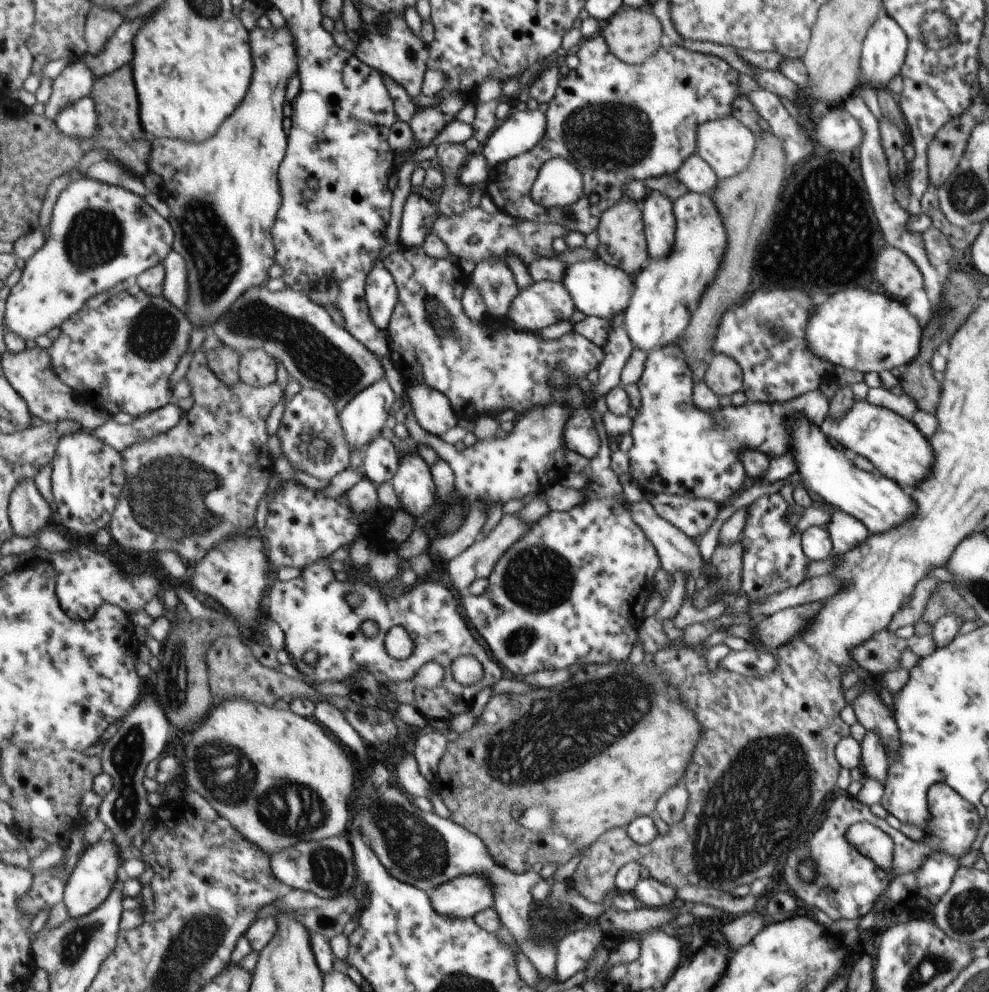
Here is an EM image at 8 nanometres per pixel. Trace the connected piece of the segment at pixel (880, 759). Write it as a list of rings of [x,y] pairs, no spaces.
[[[866,731],[860,744],[860,770],[863,776],[883,784],[889,760],[875,732]]]

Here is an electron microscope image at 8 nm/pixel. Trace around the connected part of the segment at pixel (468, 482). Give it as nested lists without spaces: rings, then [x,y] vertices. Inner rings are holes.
[[[405,394],[401,407],[406,412],[403,423],[408,436],[417,443],[430,446],[439,459],[443,459],[450,465],[454,476],[454,491],[449,502],[445,502],[439,516],[425,526],[427,534],[433,534],[435,537],[453,534],[461,526],[467,508],[475,500],[480,500],[487,512],[489,506],[497,501],[503,505],[508,500],[519,500],[529,494],[539,496],[545,487],[562,484],[569,471],[563,452],[567,449],[564,444],[564,427],[570,416],[570,408],[563,403],[551,401],[545,406],[533,405],[514,418],[511,431],[503,438],[477,439],[472,446],[465,447],[461,452],[458,452],[453,445],[442,442],[435,435],[425,432],[415,422]]]

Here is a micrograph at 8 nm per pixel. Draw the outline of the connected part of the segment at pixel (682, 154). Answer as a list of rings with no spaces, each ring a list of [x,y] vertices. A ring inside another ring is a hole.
[[[597,31],[595,34],[592,34],[590,37],[585,38],[585,40],[582,41],[581,47],[577,51],[576,56],[579,61],[578,66],[575,69],[571,69],[565,78],[558,79],[554,98],[550,100],[548,107],[545,110],[546,127],[542,139],[530,151],[511,157],[509,160],[493,166],[491,173],[489,173],[483,183],[486,188],[485,194],[487,194],[487,196],[493,201],[497,210],[505,211],[512,217],[519,217],[524,221],[557,223],[562,224],[563,226],[567,225],[568,230],[579,231],[581,234],[586,235],[589,234],[589,232],[596,230],[599,224],[598,220],[603,212],[605,212],[606,208],[613,207],[615,203],[623,198],[621,188],[625,183],[628,183],[628,180],[638,180],[642,182],[645,178],[657,178],[657,176],[661,176],[662,174],[675,174],[678,168],[682,166],[683,162],[685,162],[689,156],[695,154],[696,132],[700,124],[702,125],[709,120],[732,116],[732,104],[740,94],[737,91],[738,72],[734,68],[731,68],[729,62],[724,61],[721,57],[704,55],[703,53],[690,51],[686,48],[677,47],[667,42],[659,48],[659,52],[655,52],[655,54],[640,65],[630,65],[619,60],[618,57],[611,52],[601,32]],[[555,158],[559,158],[563,163],[569,161],[579,171],[579,174],[582,176],[583,192],[581,193],[579,200],[576,200],[572,205],[563,208],[546,209],[533,200],[533,191],[535,186],[537,186],[540,170],[547,168],[550,163],[554,163]],[[591,194],[595,194],[598,198],[595,204],[591,204],[587,199]]]

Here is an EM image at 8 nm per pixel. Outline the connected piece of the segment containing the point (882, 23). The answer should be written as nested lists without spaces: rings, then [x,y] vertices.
[[[884,10],[879,12],[875,24],[868,29],[861,50],[861,79],[867,88],[883,87],[886,89],[891,78],[900,74],[905,64],[906,52],[909,48],[909,40],[906,33],[894,21],[888,17]]]

